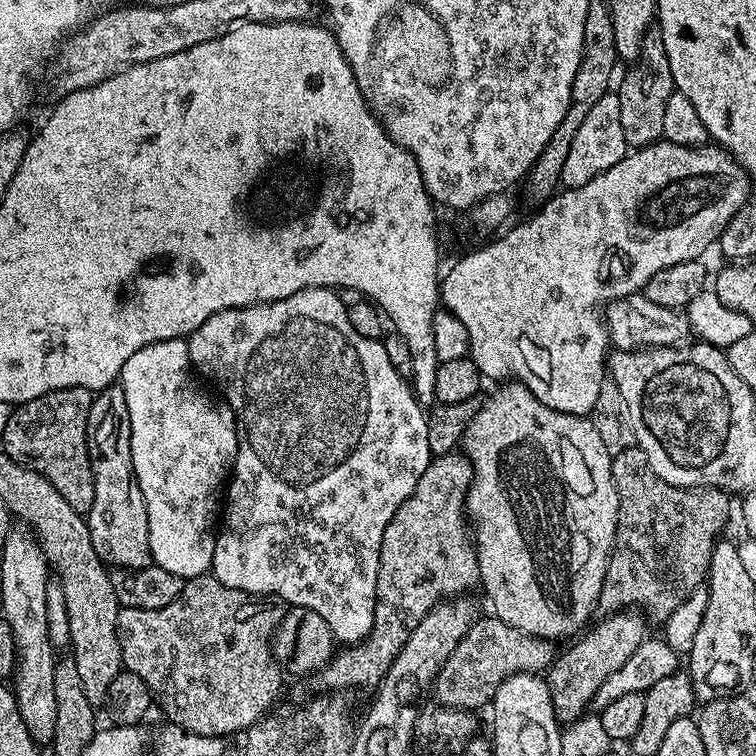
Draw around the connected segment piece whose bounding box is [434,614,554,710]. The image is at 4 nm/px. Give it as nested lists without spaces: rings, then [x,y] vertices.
[[[494,614],[481,615],[472,625],[467,634],[454,646],[454,654],[446,658],[442,670],[436,675],[434,681],[434,692],[436,688],[437,705],[446,708],[463,708],[465,710],[477,710],[491,701],[493,694],[498,690],[498,686],[506,678],[510,678],[519,672],[530,672],[540,674],[551,665],[554,659],[553,641],[540,640],[536,636],[531,636],[525,632],[519,632],[514,626],[502,622]]]

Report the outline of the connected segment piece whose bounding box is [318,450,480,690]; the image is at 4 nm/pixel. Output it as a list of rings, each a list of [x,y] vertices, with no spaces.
[[[453,450],[433,456],[429,460],[422,478],[418,478],[418,486],[410,498],[402,504],[390,518],[390,526],[386,526],[386,534],[382,534],[382,550],[378,562],[378,586],[376,587],[376,605],[374,606],[374,622],[370,634],[359,644],[344,646],[333,655],[331,662],[320,669],[318,679],[328,690],[348,690],[344,688],[375,689],[386,670],[394,662],[396,655],[402,650],[406,638],[438,606],[443,600],[471,593],[472,587],[480,584],[480,567],[476,557],[476,546],[470,521],[466,515],[468,488],[472,485],[472,463],[463,451]]]

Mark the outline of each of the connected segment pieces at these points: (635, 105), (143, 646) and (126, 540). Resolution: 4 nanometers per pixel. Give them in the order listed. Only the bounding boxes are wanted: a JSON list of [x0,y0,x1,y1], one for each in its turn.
[[618,31,676,150],[118,574,286,738],[86,386,153,568]]

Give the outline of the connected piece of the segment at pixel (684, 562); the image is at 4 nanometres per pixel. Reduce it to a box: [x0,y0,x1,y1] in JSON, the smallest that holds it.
[598,446,729,621]

